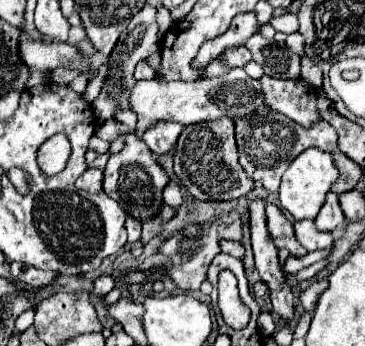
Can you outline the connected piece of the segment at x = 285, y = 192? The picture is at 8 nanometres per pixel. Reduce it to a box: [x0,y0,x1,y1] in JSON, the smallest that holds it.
[279,149,339,221]

